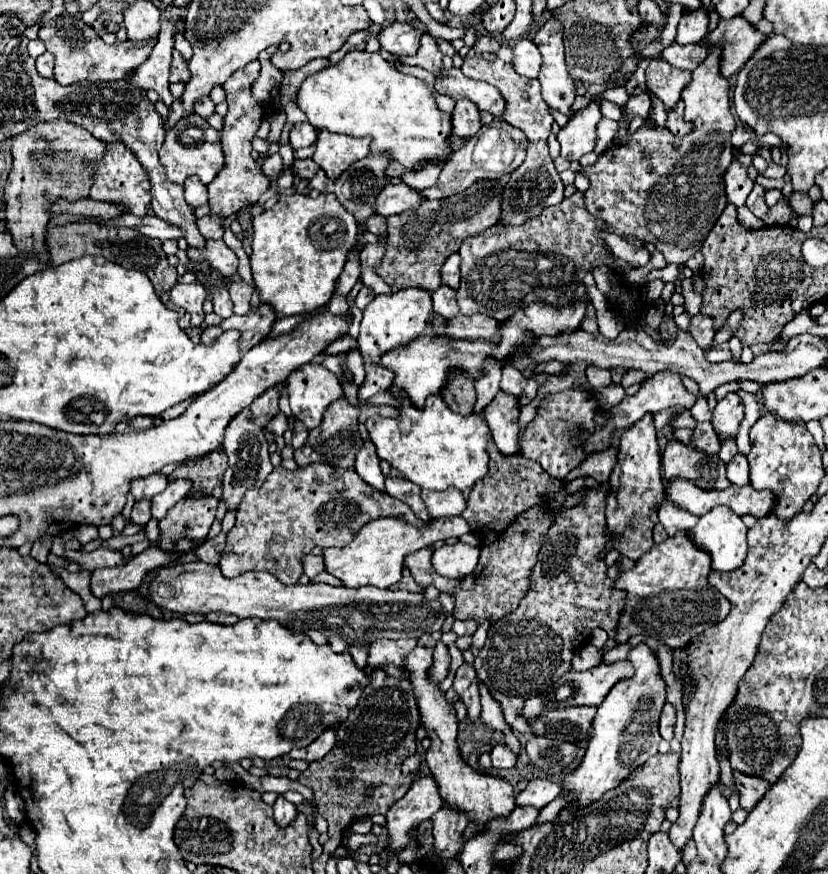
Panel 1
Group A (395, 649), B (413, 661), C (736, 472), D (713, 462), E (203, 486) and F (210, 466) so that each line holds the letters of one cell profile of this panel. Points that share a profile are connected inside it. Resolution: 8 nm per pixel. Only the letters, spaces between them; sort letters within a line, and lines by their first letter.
A
B
C
D
E F

